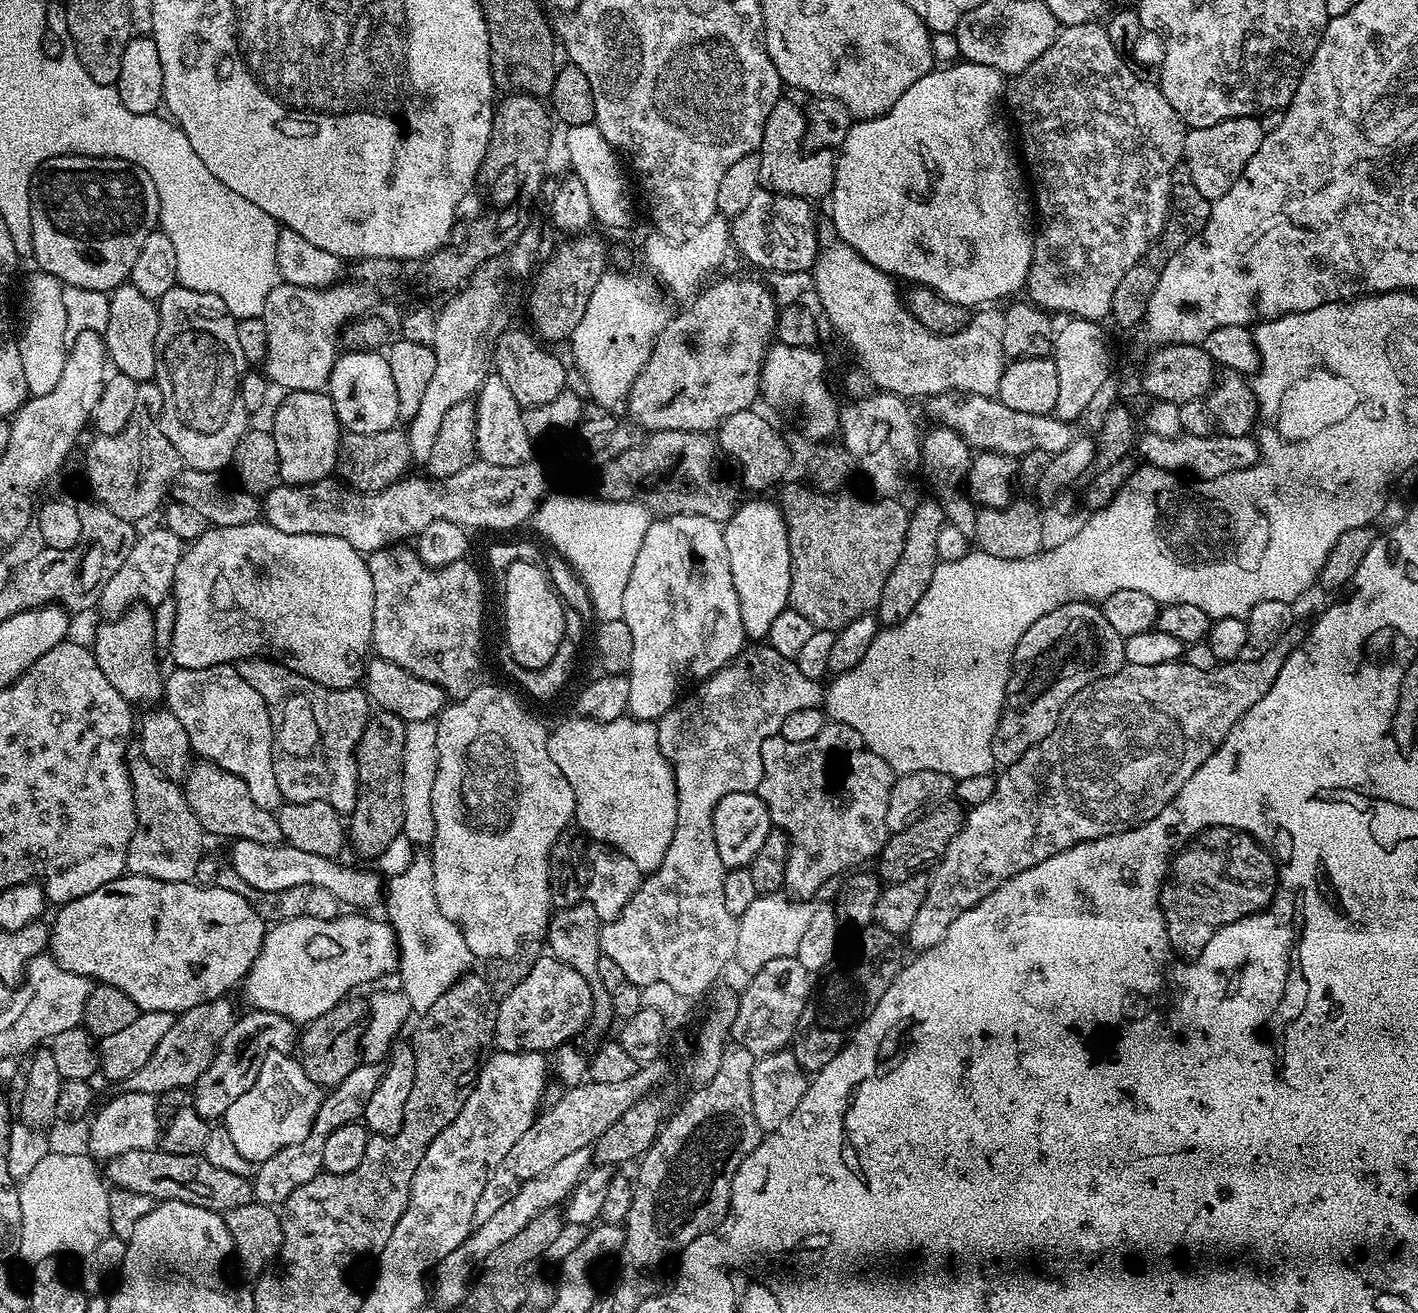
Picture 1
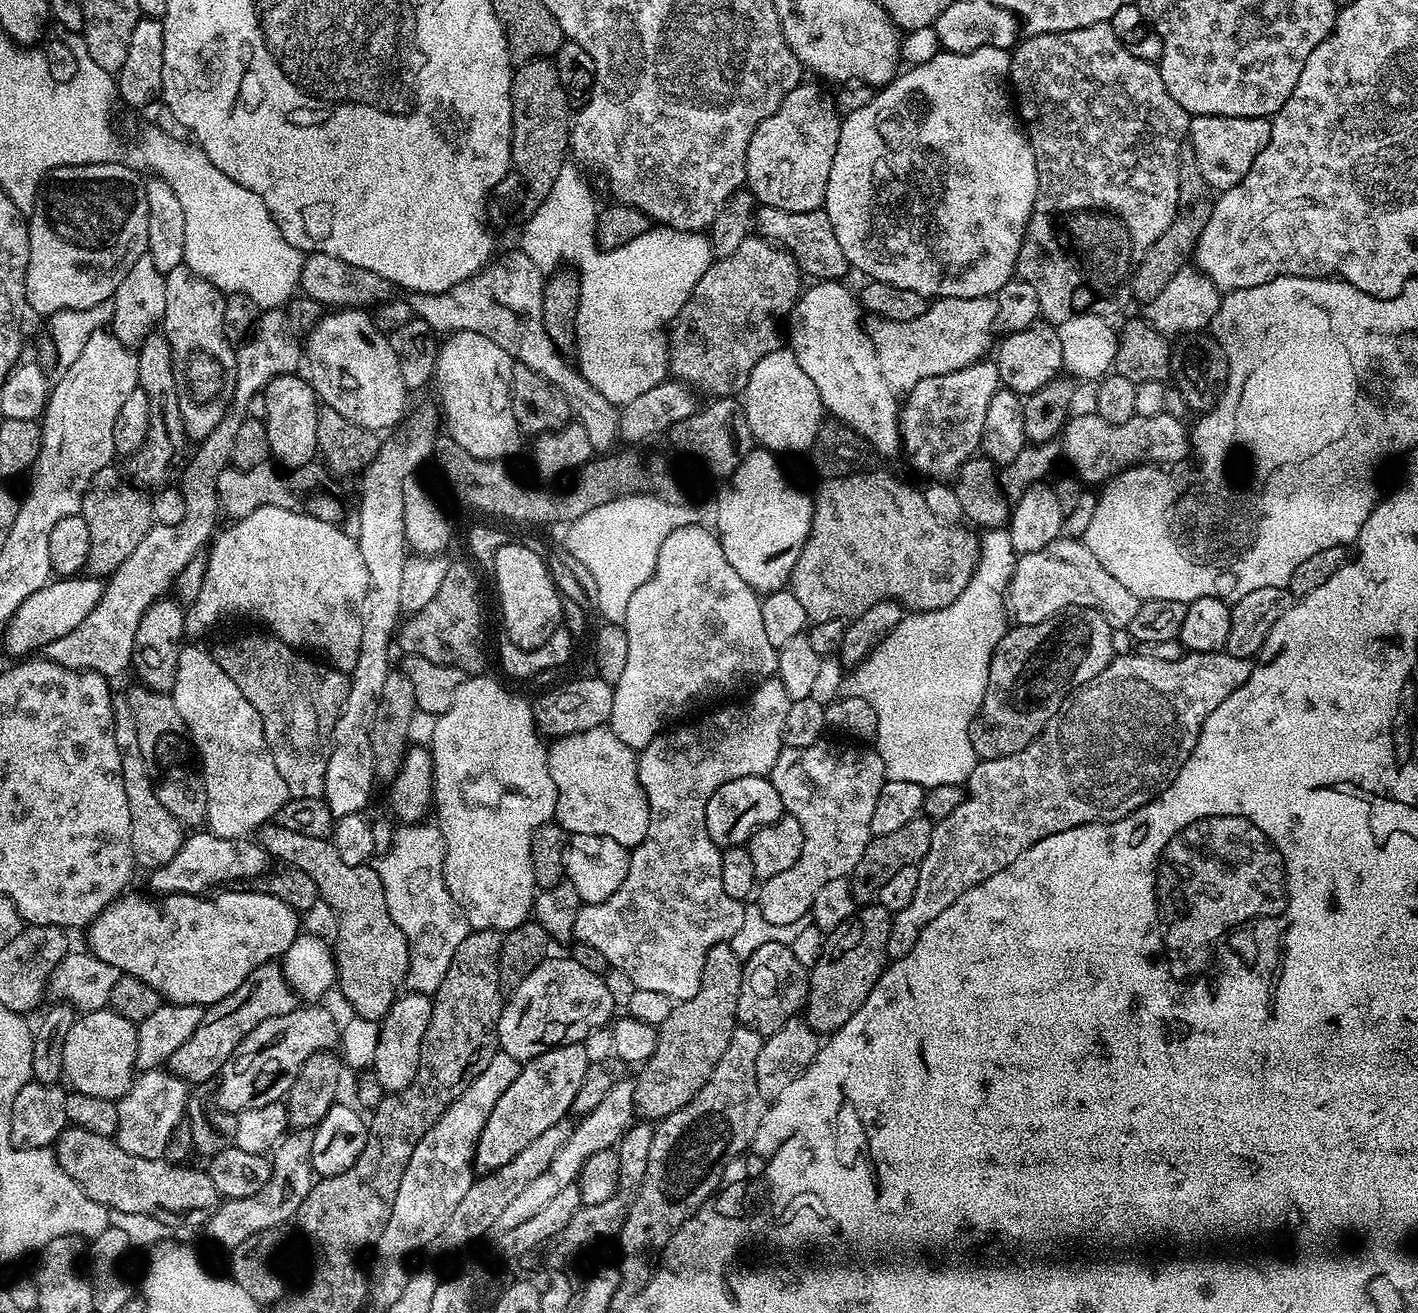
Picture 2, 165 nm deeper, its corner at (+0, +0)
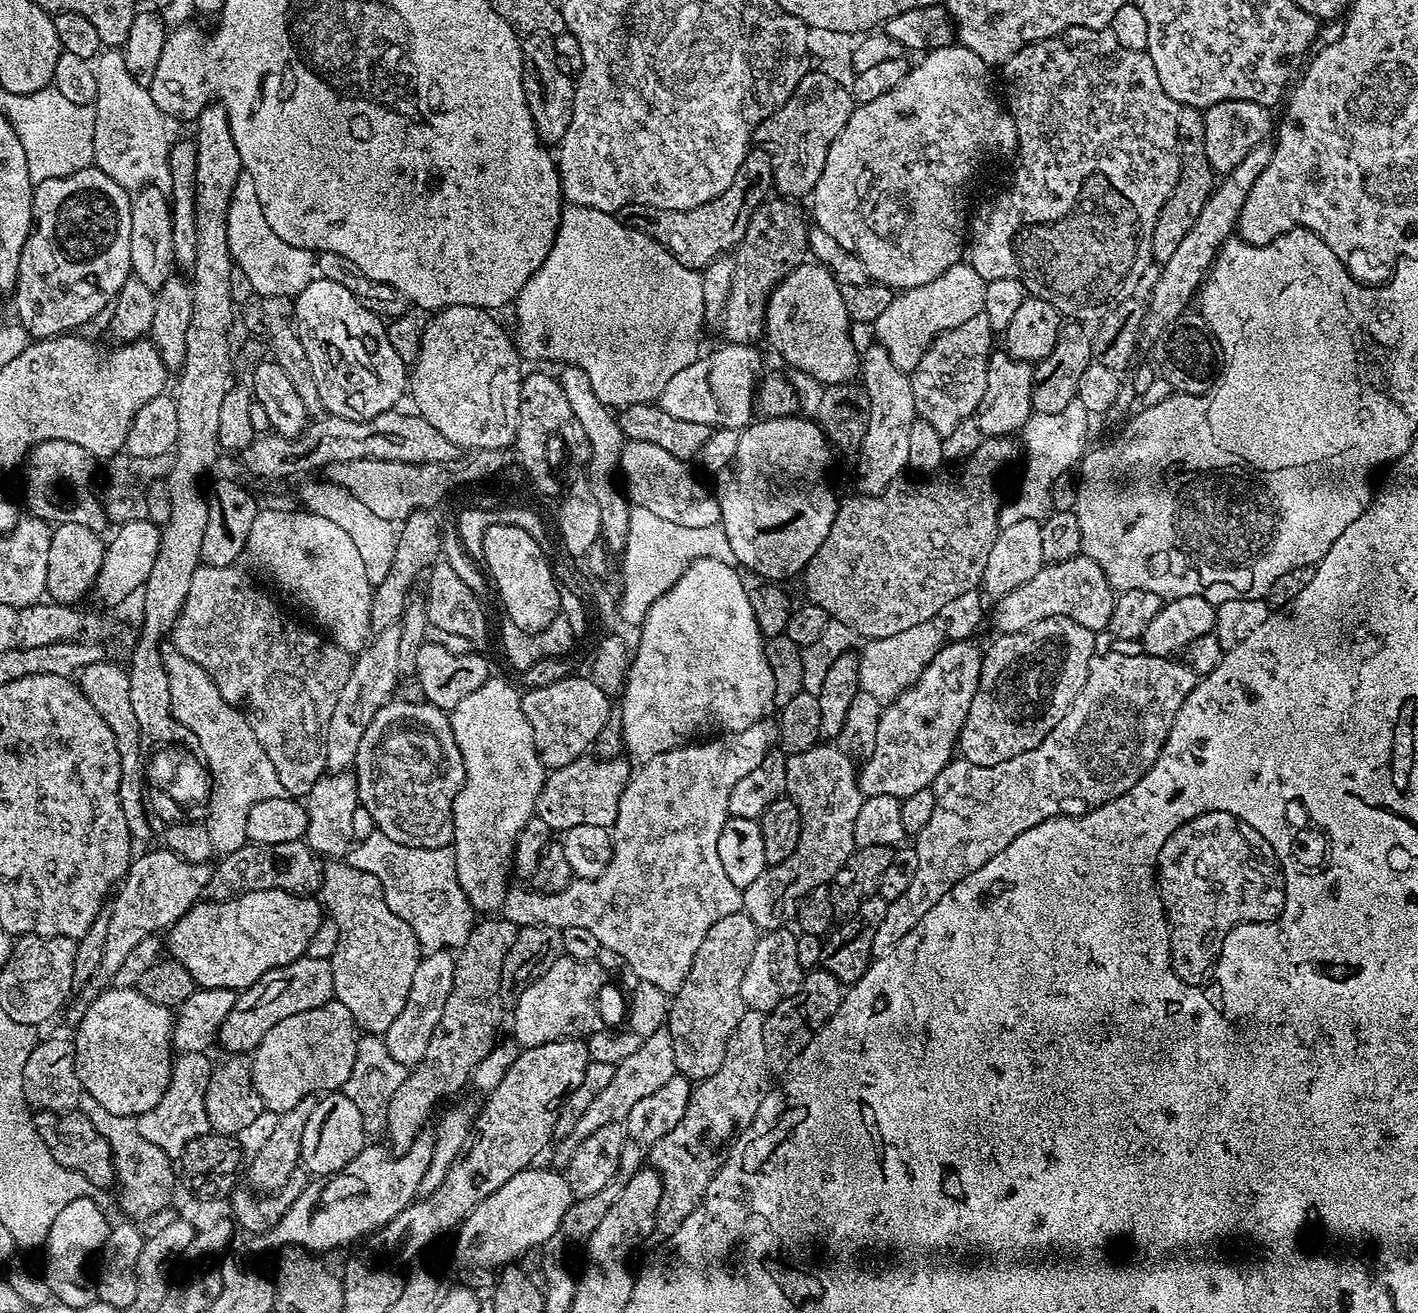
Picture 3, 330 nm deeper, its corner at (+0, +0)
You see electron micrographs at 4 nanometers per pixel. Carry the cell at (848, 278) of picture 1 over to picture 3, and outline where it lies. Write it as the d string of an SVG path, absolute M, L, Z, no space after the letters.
M961 262L950 266L950 270L934 278L934 282L926 282L926 286L903 289L899 294L893 295L890 307L876 319L875 343L885 348L900 370L913 373L922 356L944 331L952 330L974 315L983 313L985 283L971 263Z

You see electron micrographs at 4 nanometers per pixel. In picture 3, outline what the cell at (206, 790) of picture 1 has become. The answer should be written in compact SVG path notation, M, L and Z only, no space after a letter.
M333 859L323 865L318 896L323 911L332 919L334 926L338 926L338 946L331 959L335 999L340 1000L346 1010L350 1010L361 1033L383 1034L390 1030L394 1018L402 1014L402 1006L406 1006L410 982L414 982L414 970L422 955L419 940L414 930L387 906L378 877L358 870L350 862Z

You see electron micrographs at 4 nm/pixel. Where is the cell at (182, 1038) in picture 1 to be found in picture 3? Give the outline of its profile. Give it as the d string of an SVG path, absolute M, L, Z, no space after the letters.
M300 957L282 968L272 968L248 988L243 989L236 997L236 1002L226 1016L225 1022L219 1028L217 1043L223 1047L225 1053L241 1055L251 1053L260 1044L271 1027L276 1026L291 1015L300 1014L305 1010L314 1010L317 1006L325 1005L335 997L332 961L326 959L310 959Z

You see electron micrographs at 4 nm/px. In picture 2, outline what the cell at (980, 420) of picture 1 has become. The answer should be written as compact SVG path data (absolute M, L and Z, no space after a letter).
M1165 410L1154 417L1142 417L1134 415L1128 422L1121 425L1112 425L1097 414L1091 416L1072 416L1063 427L1062 452L1068 455L1072 468L1085 480L1085 485L1103 485L1105 482L1117 476L1119 472L1125 472L1128 468L1140 466L1168 466L1164 464L1176 464L1179 460L1189 459L1190 456L1190 432L1176 416L1171 416L1171 411Z

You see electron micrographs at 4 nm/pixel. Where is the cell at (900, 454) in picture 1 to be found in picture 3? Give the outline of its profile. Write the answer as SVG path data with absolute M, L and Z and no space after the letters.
M805 262L799 264L785 280L772 292L768 299L768 309L764 315L766 340L780 351L780 356L788 364L793 364L800 372L821 380L821 385L849 383L857 379L861 371L861 353L856 352L852 332L848 329L850 317L846 302L842 300L840 284L823 264Z

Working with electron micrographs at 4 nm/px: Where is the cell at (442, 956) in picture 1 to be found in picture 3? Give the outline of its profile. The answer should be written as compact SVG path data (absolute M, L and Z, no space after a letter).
M374 831L365 840L359 841L355 847L350 852L350 863L360 871L378 877L387 906L414 930L423 953L456 950L464 944L466 938L472 933L476 912L458 885L456 855L451 845L430 848L402 846L401 843L394 842L393 839Z

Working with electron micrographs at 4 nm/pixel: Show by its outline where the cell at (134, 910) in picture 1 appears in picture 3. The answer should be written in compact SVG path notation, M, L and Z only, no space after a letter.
M282 890L247 892L230 900L197 902L179 921L167 929L166 952L188 971L193 982L201 988L243 990L258 982L272 968L282 968L303 957L321 919L321 905L313 897L286 894Z

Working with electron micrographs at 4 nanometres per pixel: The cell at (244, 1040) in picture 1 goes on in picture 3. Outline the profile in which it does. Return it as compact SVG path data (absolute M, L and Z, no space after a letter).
M335 998L271 1027L250 1053L252 1085L265 1109L279 1114L294 1110L298 1102L317 1094L343 1089L353 1069L357 1039L358 1029L350 1010Z

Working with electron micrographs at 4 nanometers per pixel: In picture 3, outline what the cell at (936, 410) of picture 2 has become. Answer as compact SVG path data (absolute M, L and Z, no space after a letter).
M983 313L974 315L967 322L962 322L952 330L944 331L922 356L918 368L911 373L911 386L914 392L914 402L917 415L933 426L945 437L952 433L958 424L966 418L973 417L977 406L981 404L986 392L986 378L989 372L989 356L994 351L992 345L994 333Z

